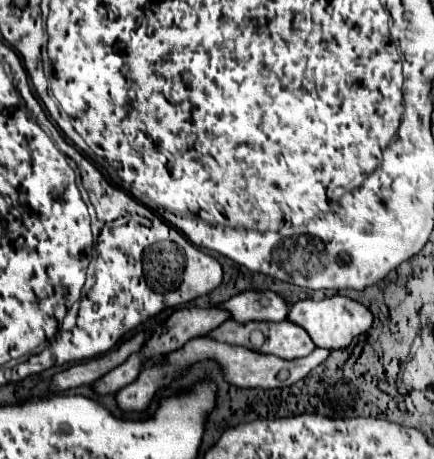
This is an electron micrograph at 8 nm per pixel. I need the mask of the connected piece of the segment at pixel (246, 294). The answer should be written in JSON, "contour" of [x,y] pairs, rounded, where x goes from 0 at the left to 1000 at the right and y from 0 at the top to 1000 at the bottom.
{"contour":[[[560,634],[532,647],[518,660],[505,660],[509,673],[532,682],[537,699],[574,704],[574,699],[657,699],[661,664],[629,634]]]}

